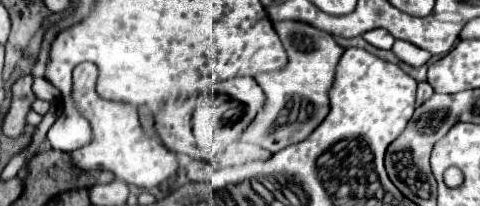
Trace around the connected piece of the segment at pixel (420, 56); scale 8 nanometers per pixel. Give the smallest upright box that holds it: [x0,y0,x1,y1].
[392,40,430,66]

